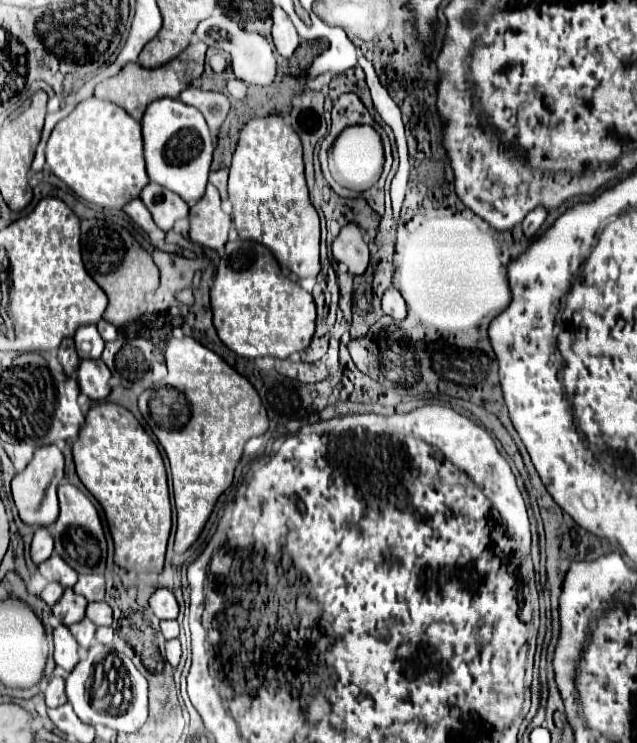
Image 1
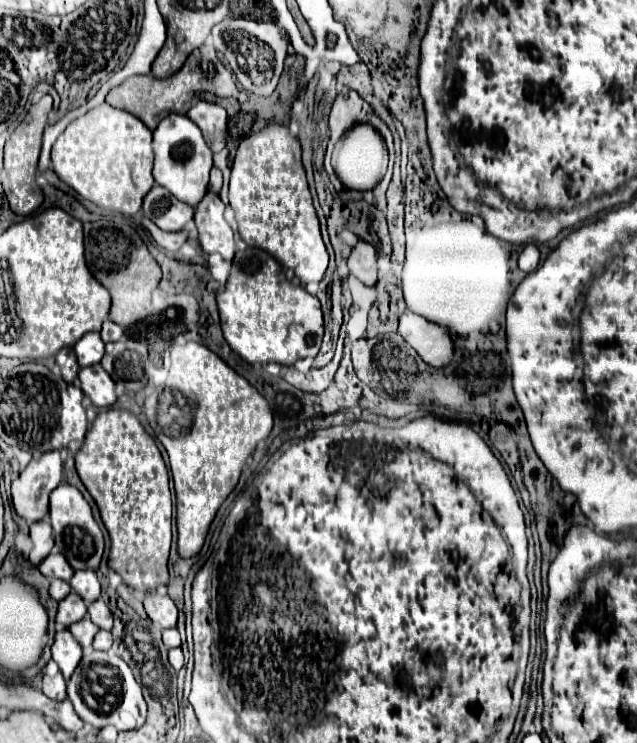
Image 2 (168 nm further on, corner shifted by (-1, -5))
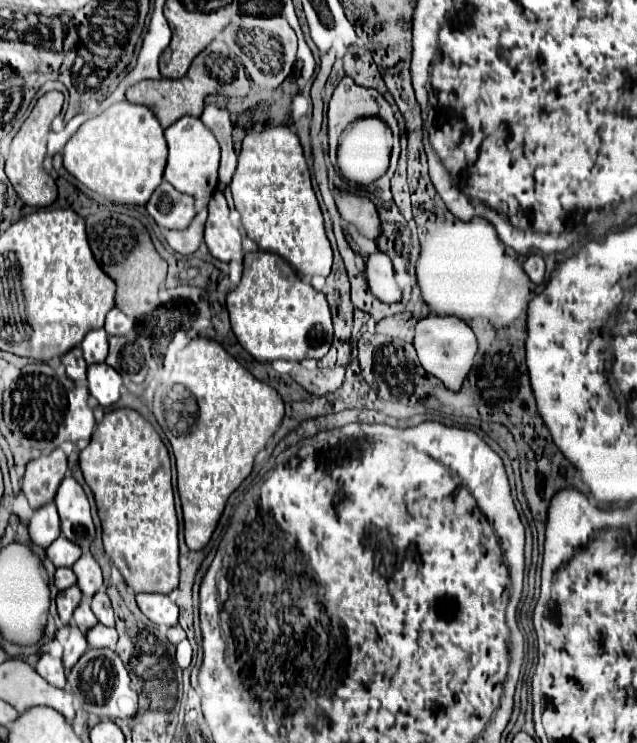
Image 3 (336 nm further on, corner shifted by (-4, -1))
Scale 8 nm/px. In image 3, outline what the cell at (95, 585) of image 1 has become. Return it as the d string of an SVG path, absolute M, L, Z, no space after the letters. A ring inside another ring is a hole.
M85 552L75 564L73 564L73 572L77 576L77 586L81 588L85 598L91 598L101 586L103 586L103 578L101 578L101 568L95 562L95 558L91 556L91 552Z

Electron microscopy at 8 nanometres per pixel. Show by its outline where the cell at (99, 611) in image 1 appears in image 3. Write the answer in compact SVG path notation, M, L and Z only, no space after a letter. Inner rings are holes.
M99 590L99 592L93 596L91 610L93 610L93 614L97 616L97 620L99 620L101 624L113 626L113 608L111 608L111 600L109 600L109 596L105 594L105 590Z

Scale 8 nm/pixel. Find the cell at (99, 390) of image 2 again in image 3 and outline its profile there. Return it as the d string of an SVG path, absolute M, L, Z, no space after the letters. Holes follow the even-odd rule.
M91 364L87 368L89 392L101 406L111 406L121 394L121 376L109 364Z

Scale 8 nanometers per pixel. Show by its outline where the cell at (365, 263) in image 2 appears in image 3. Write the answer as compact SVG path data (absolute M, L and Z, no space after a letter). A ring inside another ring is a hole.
M373 252L365 262L365 280L369 290L383 302L397 302L401 298L401 290L393 280L393 266L387 254Z

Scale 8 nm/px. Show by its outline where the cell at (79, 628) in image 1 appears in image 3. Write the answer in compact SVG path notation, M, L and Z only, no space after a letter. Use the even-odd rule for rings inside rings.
M83 600L83 602L79 604L79 608L75 610L75 614L73 614L73 622L75 622L75 626L77 626L83 634L87 634L87 632L97 624L97 618L95 618L95 614L91 612L87 600Z

